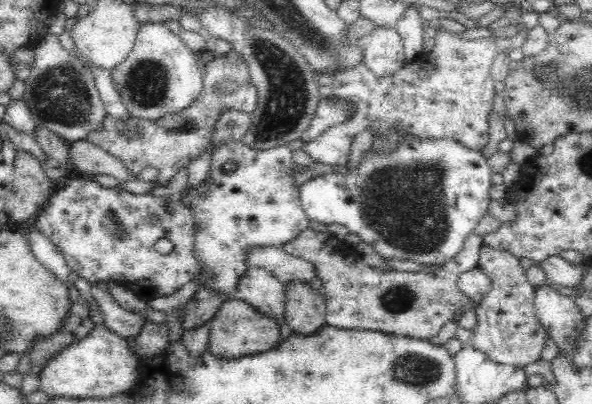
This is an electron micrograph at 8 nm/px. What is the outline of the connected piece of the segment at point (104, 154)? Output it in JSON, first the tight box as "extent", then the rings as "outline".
{"extent":[68,139,137,184],"outline":[[[86,139],[71,142],[68,157],[69,165],[77,167],[81,173],[112,175],[122,184],[137,179],[136,173],[129,171],[120,159]]]}

